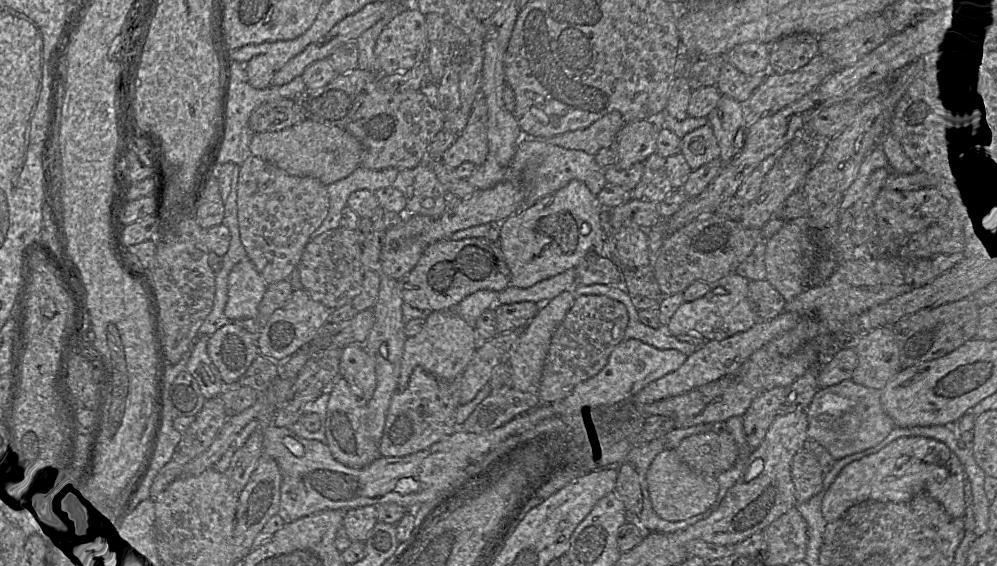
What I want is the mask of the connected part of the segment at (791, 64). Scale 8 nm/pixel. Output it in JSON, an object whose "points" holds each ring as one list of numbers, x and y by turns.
{"points":[[797,33,769,45,768,73,783,75,806,65,818,53,818,37]]}

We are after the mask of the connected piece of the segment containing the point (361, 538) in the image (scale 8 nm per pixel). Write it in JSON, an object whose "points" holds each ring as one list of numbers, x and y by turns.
{"points":[[367,506,348,511,343,515,343,520,336,536,344,534,352,542,364,542,372,535,376,522,375,506]]}

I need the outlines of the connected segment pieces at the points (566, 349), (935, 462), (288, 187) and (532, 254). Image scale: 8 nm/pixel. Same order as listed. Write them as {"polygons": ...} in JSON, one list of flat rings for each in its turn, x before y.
{"polygons":[[[581,295,554,333,538,394,542,403,567,397,577,384,598,374,615,347,625,339,629,322,626,306,605,295]],[[903,436,878,452,846,465,832,483,822,502,828,522,841,517,852,505,871,499,905,502,926,493,955,518,965,515,965,473,956,454,943,442,923,436]],[[250,155,240,166,237,203,241,242,249,260,270,285,289,279,298,267,310,235,328,214,329,195,327,186,318,179,289,175]],[[580,180,541,198,531,207,518,210,501,224,499,245,511,271,510,284,528,288,575,269,586,254,602,249,607,238,601,224,603,206,597,196]]]}

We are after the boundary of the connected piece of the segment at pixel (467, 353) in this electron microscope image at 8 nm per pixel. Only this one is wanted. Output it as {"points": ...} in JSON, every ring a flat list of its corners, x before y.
{"points":[[430,311,419,333,406,338,401,360,397,391,404,391,415,367,421,366,440,380,455,381,464,371,479,347,480,338,474,326,450,311]]}

